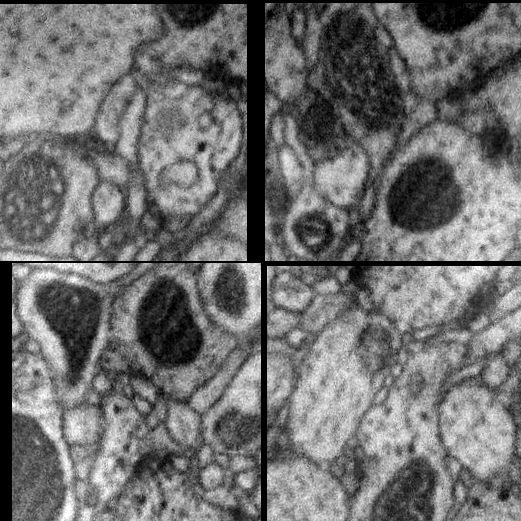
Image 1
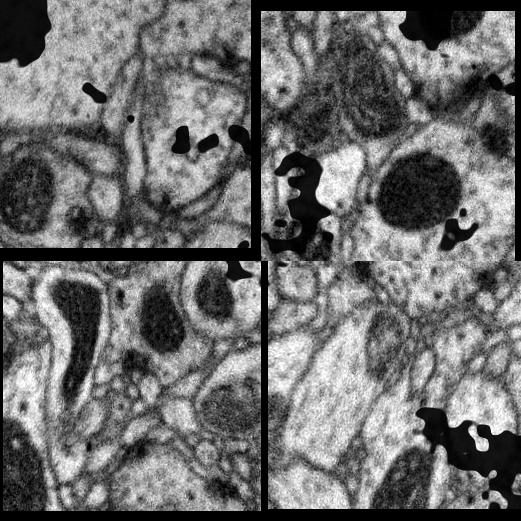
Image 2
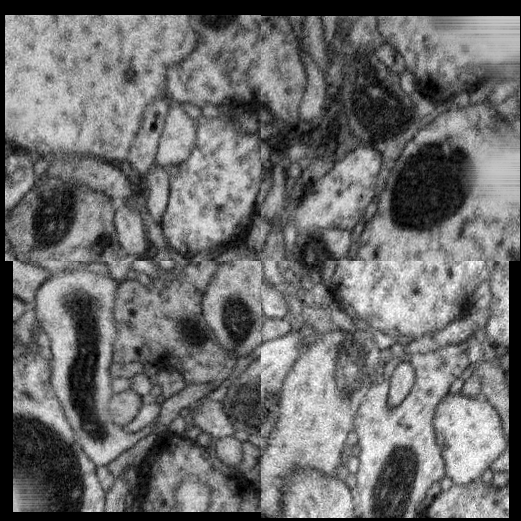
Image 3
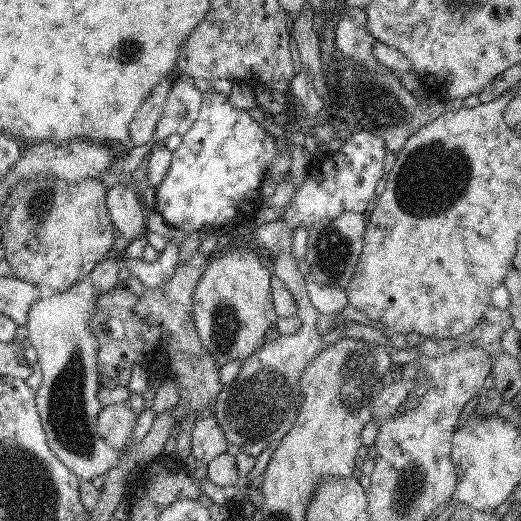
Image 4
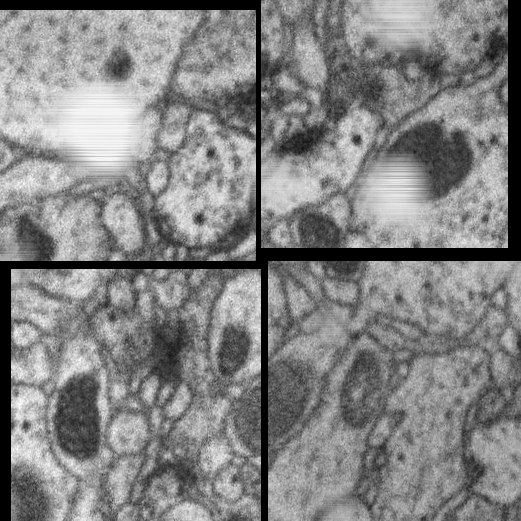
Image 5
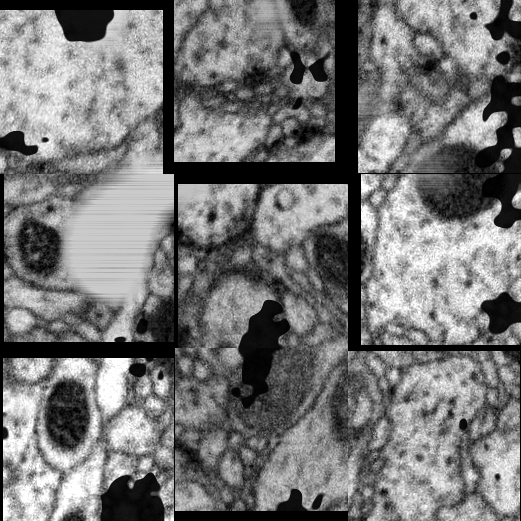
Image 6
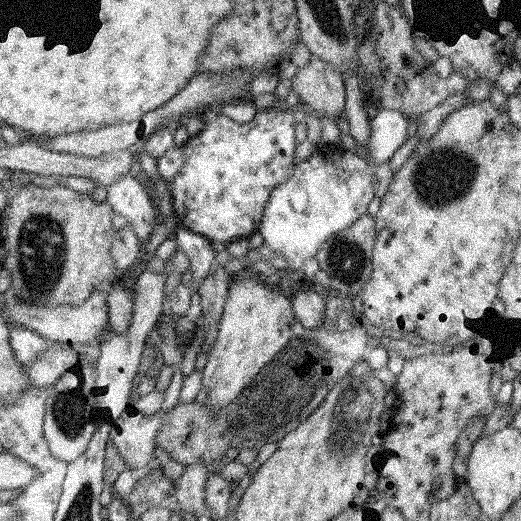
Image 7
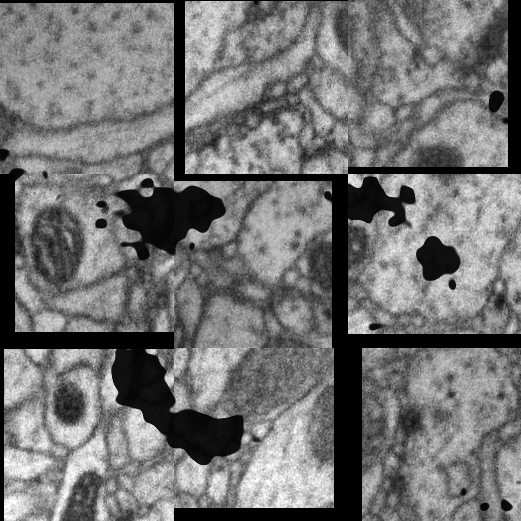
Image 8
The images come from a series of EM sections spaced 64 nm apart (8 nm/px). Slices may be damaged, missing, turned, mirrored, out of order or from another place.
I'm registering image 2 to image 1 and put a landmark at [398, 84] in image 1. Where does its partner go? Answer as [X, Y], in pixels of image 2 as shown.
[397, 94]

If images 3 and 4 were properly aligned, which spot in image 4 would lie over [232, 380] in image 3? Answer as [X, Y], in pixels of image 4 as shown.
[221, 385]

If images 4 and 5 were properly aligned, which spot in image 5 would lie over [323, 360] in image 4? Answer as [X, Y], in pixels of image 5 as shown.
[335, 357]

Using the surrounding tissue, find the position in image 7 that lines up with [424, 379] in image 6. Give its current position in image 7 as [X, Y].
[426, 373]

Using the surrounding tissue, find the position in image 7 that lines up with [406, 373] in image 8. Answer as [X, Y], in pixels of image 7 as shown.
[393, 375]

